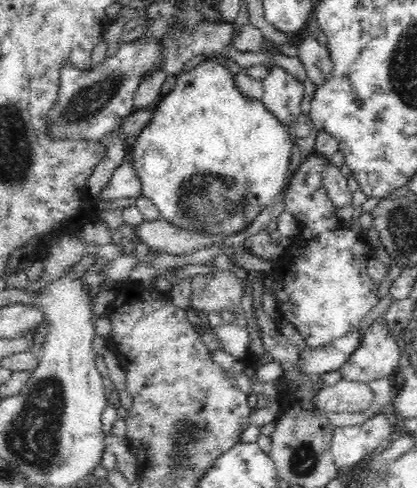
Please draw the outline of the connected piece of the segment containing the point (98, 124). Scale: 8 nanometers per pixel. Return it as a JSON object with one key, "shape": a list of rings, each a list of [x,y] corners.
{"shape":[[[140,36],[130,43],[124,43],[116,55],[107,57],[91,68],[80,69],[73,63],[66,63],[61,69],[57,102],[45,117],[50,140],[102,140],[134,112],[133,95],[139,81],[148,72],[162,66],[164,50],[165,44],[161,41]]]}

